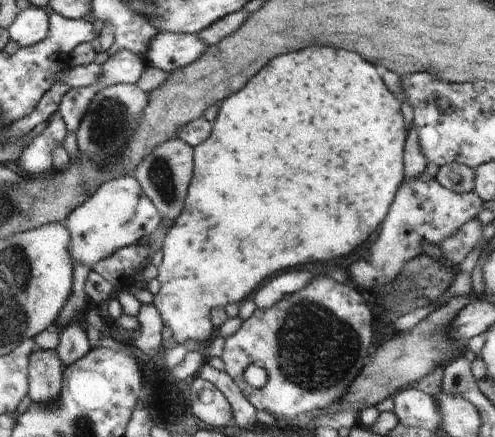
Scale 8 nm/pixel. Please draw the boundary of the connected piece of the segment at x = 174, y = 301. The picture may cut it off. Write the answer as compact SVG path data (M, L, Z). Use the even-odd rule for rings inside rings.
M313 45L311 48L305 48L304 51L285 53L283 56L277 56L271 63L267 64L254 78L248 82L240 91L228 96L225 102L222 104L217 118L212 123L213 138L205 140L198 146L193 147L194 154L194 173L191 177L191 186L189 186L189 192L187 192L187 200L185 200L185 206L181 210L181 214L177 216L177 226L173 226L169 230L162 248L161 254L163 254L161 265L158 267L158 276L156 277L160 284L159 292L154 296L153 304L158 308L162 321L171 328L173 334L170 344L179 343L183 345L187 340L197 340L197 342L205 342L206 340L212 340L218 335L217 329L211 322L210 312L217 307L225 307L228 304L245 304L248 300L253 300L255 294L257 294L257 288L261 288L263 284L267 284L269 280L281 276L281 272L289 272L289 268L296 268L296 270L307 270L311 273L321 273L323 269L328 273L329 269L334 270L335 267L346 269L355 262L357 258L361 258L361 248L368 246L376 236L380 235L381 227L388 218L388 211L391 210L393 196L396 196L397 188L402 186L403 182L403 146L407 146L407 130L404 121L404 116L401 116L401 105L393 93L385 86L377 68L369 62L365 62L359 54L355 52L347 52L347 50L337 50L337 48L329 48L329 45Z

